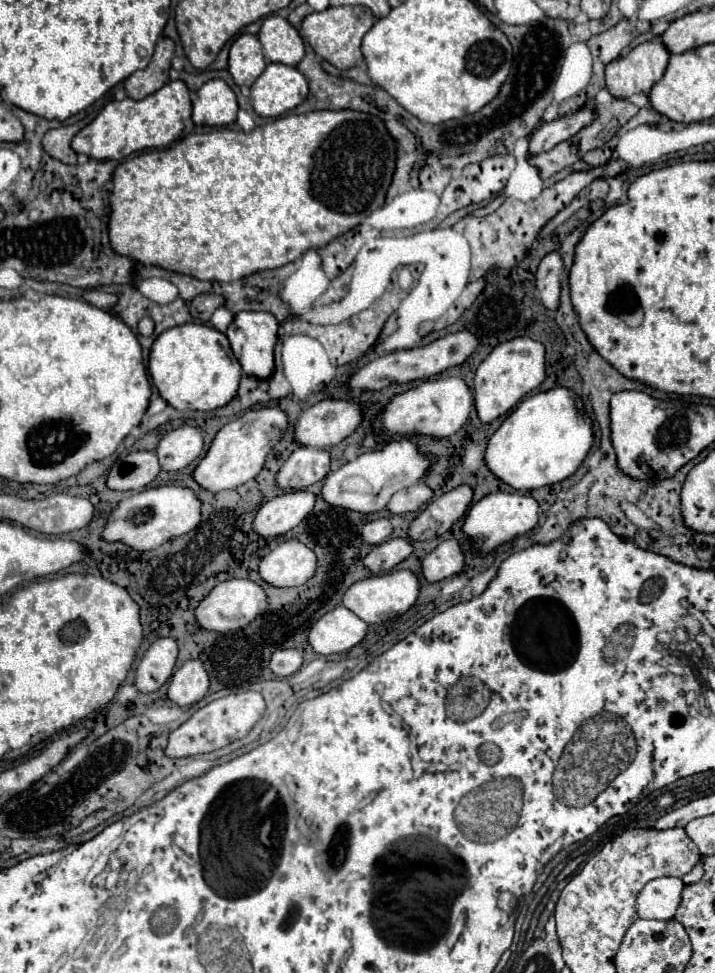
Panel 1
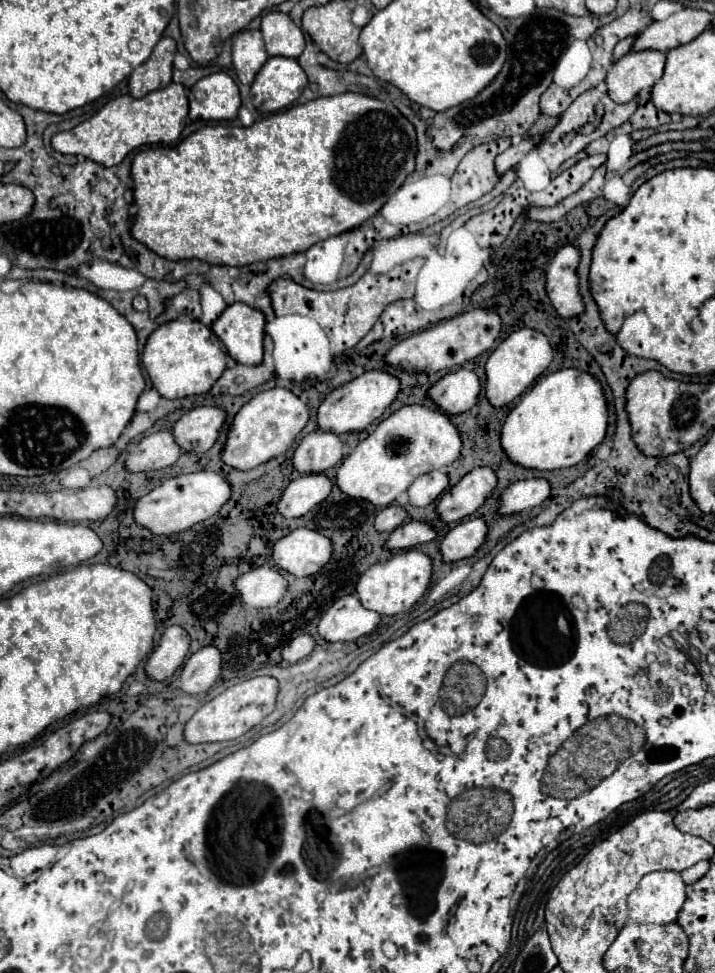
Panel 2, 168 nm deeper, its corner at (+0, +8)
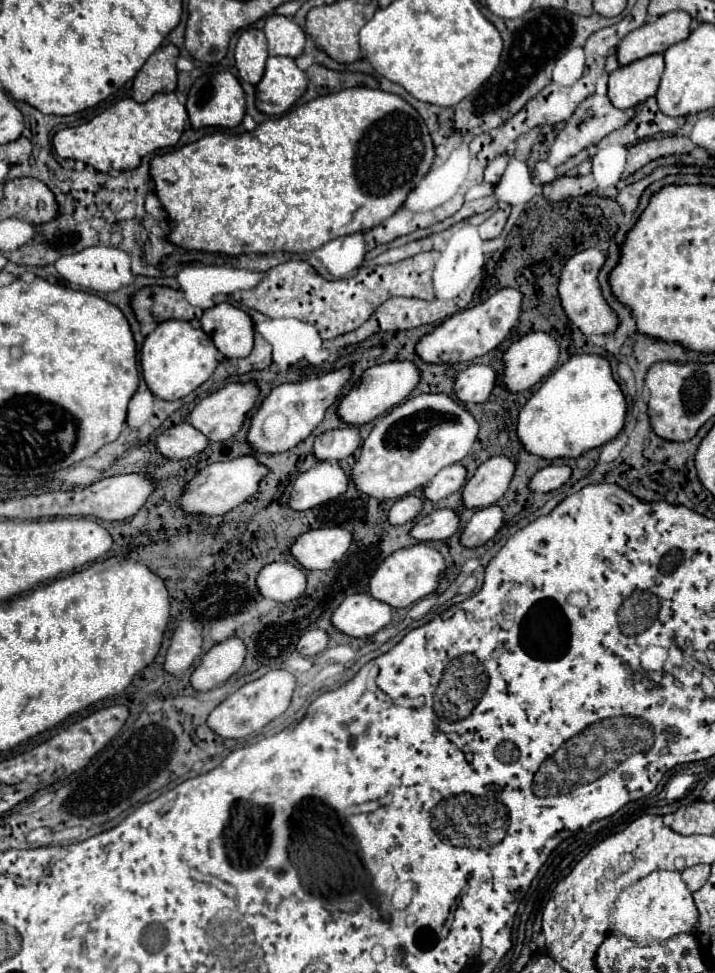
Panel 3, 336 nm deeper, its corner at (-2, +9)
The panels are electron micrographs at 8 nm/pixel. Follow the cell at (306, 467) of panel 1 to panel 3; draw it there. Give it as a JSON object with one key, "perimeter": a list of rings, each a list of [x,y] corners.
{"perimeter":[[[354,427],[326,431],[314,441],[314,455],[320,461],[340,461],[350,457],[360,445],[360,433]]]}

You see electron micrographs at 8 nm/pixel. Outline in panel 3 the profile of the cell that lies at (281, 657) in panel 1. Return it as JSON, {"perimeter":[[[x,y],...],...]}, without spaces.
{"perimeter":[[[320,629],[308,631],[308,633],[304,633],[304,635],[300,637],[300,641],[298,641],[298,651],[300,651],[302,655],[316,655],[316,653],[320,653],[320,651],[326,649],[328,639],[330,639],[330,637],[328,637],[326,631],[320,631]]]}

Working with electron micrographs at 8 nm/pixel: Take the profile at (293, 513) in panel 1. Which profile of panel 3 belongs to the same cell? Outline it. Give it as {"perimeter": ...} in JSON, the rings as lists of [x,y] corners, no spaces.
{"perimeter":[[[320,461],[302,473],[290,493],[290,507],[296,511],[312,509],[348,489],[348,477],[336,461]]]}

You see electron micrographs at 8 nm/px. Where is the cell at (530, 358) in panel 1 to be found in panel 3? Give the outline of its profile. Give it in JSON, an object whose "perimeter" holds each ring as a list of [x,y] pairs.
{"perimeter":[[[542,331],[528,333],[504,353],[504,383],[508,391],[524,391],[546,377],[560,355],[558,343]]]}

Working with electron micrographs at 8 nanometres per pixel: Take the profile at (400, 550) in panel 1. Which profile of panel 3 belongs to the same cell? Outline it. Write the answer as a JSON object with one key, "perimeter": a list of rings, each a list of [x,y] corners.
{"perimeter":[[[438,509],[422,517],[410,531],[418,541],[444,541],[450,539],[460,527],[460,517],[452,509]]]}

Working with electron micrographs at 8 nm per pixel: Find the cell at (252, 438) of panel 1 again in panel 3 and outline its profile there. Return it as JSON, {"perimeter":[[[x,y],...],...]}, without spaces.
{"perimeter":[[[344,365],[320,377],[304,379],[298,383],[284,383],[272,389],[272,393],[260,405],[258,413],[252,417],[250,431],[248,431],[250,445],[262,453],[282,453],[302,443],[320,425],[328,407],[338,401],[342,389],[352,377],[352,371],[354,371],[352,365]]]}

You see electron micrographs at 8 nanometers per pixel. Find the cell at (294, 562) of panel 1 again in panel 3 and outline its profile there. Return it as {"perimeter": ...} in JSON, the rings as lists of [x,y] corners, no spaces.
{"perimeter":[[[322,527],[300,535],[290,553],[304,569],[330,569],[344,557],[352,539],[352,533],[342,527]]]}

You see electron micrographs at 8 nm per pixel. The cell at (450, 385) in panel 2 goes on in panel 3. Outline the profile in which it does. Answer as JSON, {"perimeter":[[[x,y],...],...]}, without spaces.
{"perimeter":[[[470,365],[464,369],[456,383],[454,391],[462,403],[484,403],[496,383],[496,371],[488,365]]]}

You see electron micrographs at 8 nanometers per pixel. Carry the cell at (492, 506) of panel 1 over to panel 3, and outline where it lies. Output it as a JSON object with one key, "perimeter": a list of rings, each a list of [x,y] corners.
{"perimeter":[[[548,465],[544,469],[540,469],[532,481],[530,481],[530,489],[532,491],[552,491],[562,487],[572,475],[572,469],[568,465]]]}

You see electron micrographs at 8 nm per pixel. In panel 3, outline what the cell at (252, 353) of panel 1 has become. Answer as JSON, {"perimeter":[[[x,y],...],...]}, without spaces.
{"perimeter":[[[218,303],[204,311],[200,323],[224,357],[250,355],[254,345],[254,325],[242,309],[230,303]]]}

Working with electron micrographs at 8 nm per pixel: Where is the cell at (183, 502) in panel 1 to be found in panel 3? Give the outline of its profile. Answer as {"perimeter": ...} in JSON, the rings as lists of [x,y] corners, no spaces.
{"perimeter":[[[242,455],[230,461],[212,463],[206,469],[202,469],[192,481],[190,489],[186,489],[186,497],[180,499],[182,509],[188,515],[202,513],[202,515],[224,515],[230,509],[244,503],[248,497],[252,497],[258,491],[260,481],[270,473],[266,465],[262,465],[254,455]]]}

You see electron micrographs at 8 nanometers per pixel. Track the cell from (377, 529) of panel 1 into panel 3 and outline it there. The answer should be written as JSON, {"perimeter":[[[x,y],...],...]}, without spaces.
{"perimeter":[[[406,495],[406,497],[398,499],[398,501],[392,505],[388,519],[390,519],[392,525],[410,523],[410,521],[414,521],[414,519],[418,517],[418,513],[422,511],[422,505],[424,505],[424,501],[422,501],[420,497],[416,497],[416,495]]]}

